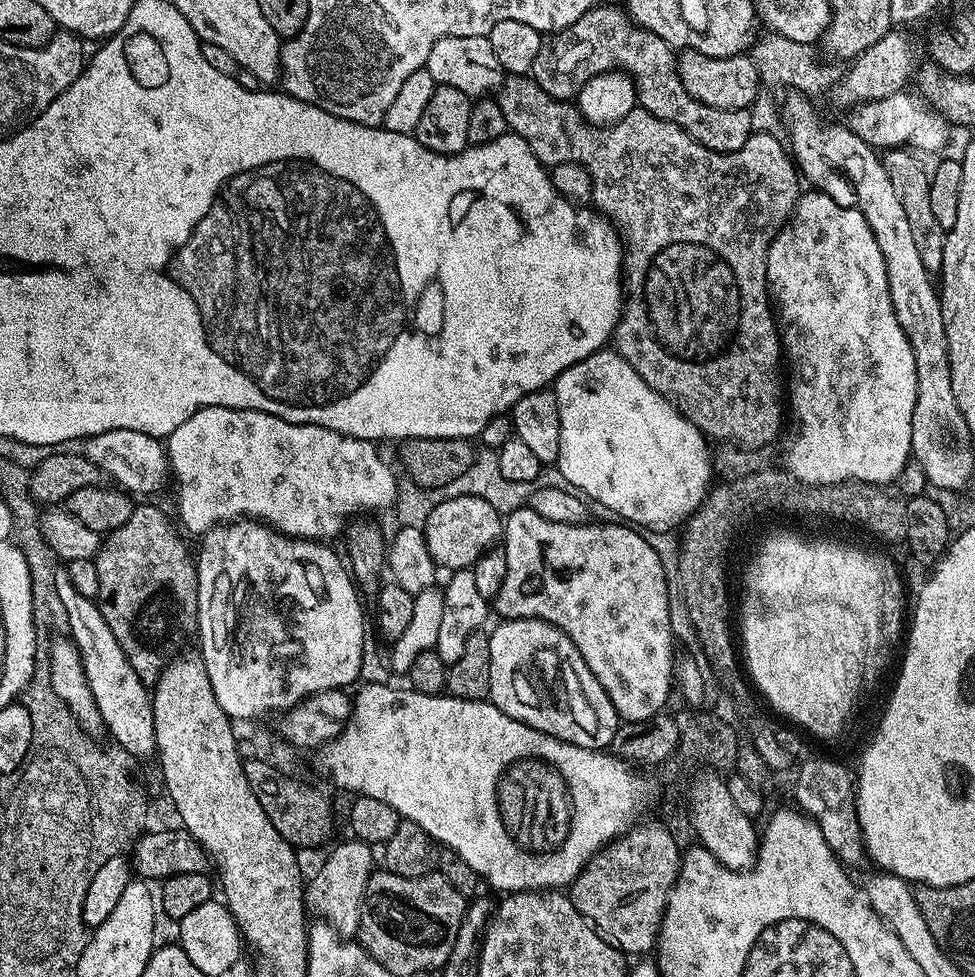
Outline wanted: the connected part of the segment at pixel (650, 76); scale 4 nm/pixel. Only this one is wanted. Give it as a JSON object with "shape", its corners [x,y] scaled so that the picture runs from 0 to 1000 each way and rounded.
{"shape":[[[669,37],[662,39],[652,49],[650,62],[652,74],[652,100],[655,110],[659,114],[671,117],[671,121],[679,121],[691,125],[708,141],[712,141],[720,149],[724,149],[733,156],[756,156],[765,149],[765,145],[771,139],[770,117],[766,111],[754,111],[753,113],[741,113],[732,108],[724,108],[708,96],[704,96],[704,88],[699,88],[699,80],[694,76],[690,62],[685,61],[687,50],[685,44],[679,39]]]}

